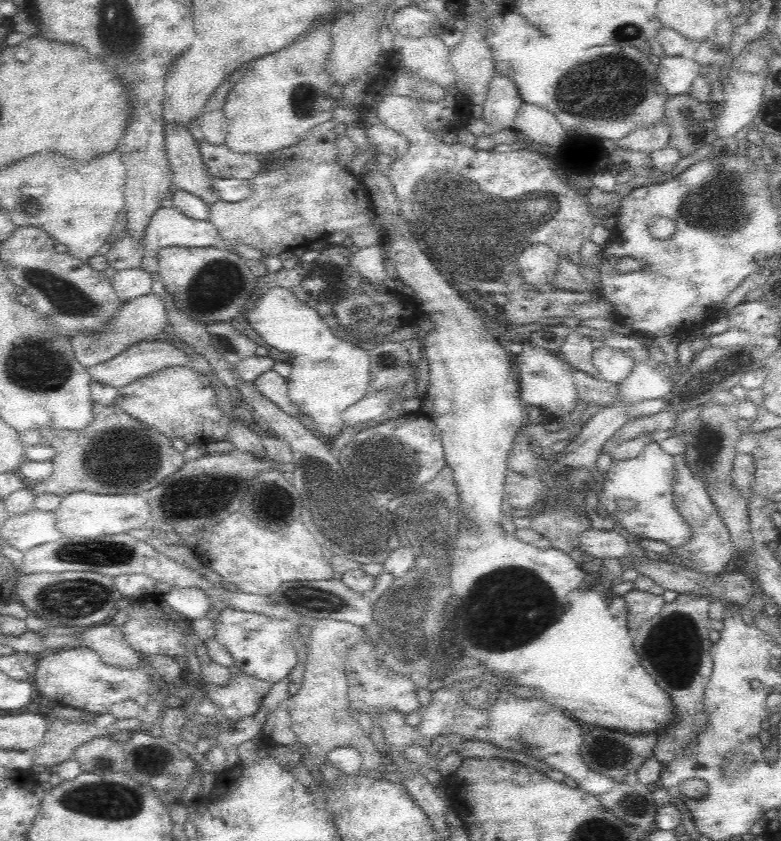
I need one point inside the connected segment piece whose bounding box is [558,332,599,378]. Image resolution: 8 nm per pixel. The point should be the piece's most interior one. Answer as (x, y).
(577, 350)

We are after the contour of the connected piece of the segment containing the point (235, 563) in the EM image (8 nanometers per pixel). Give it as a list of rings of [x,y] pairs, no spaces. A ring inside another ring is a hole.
[[[242,511],[234,512],[222,522],[205,528],[200,544],[193,548],[194,556],[211,573],[220,575],[226,585],[247,594],[270,597],[286,582],[333,578],[331,562],[302,521],[293,520],[278,530],[264,530],[244,516]]]

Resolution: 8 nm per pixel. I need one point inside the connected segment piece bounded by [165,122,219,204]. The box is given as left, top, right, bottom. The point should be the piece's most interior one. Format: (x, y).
(190, 174)

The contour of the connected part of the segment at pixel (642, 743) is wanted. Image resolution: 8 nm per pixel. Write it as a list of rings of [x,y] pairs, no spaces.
[[[590,725],[590,730],[584,734],[584,742],[580,746],[580,757],[584,759],[590,770],[620,782],[624,781],[626,774],[635,773],[647,758],[654,755],[656,743],[657,734],[626,734]]]

